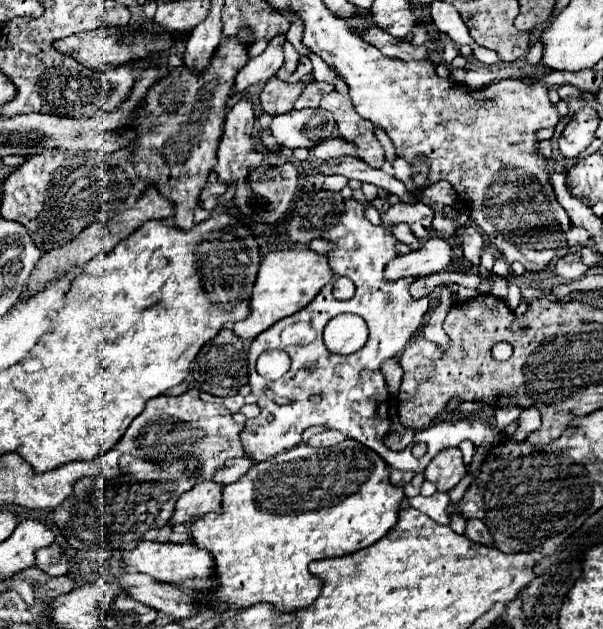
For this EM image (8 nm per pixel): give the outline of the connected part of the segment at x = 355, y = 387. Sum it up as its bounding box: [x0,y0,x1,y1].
[240,197,502,473]

